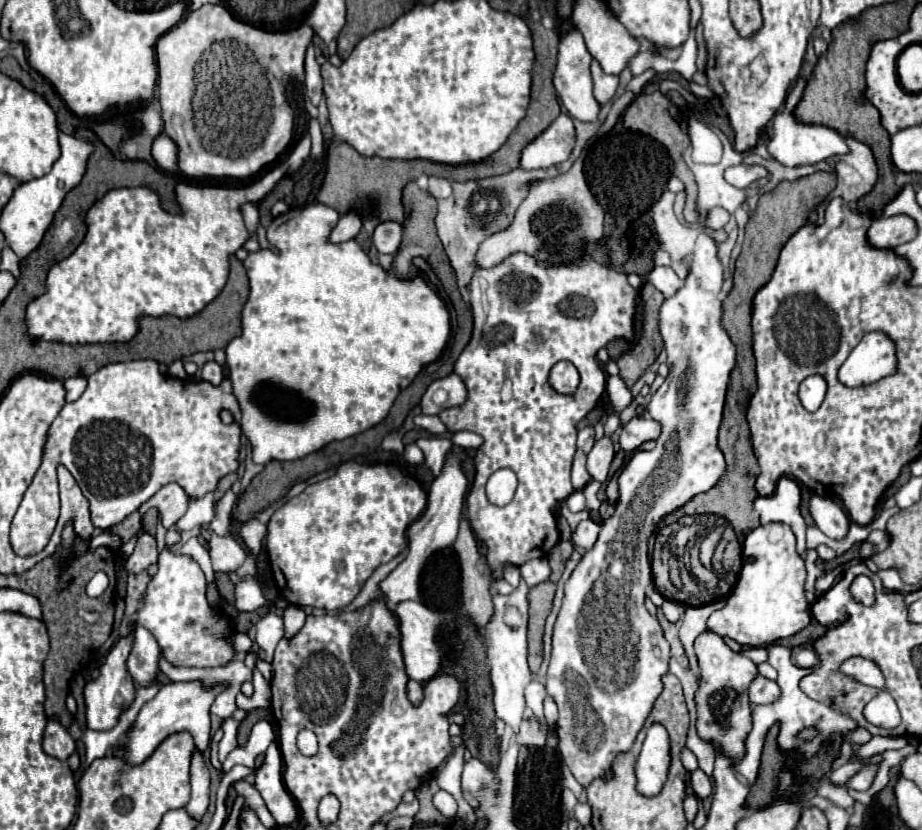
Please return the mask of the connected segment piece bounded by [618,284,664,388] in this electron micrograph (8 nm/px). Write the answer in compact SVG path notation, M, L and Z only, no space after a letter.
M644 284L642 300L644 300L644 334L640 342L618 360L620 378L628 388L636 384L636 380L644 374L644 370L658 358L658 354L664 348L662 336L658 332L658 322L660 322L658 314L664 296L652 284Z

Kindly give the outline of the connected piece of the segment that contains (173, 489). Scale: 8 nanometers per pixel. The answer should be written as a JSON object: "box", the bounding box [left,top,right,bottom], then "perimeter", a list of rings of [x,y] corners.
{"box":[140,482,188,528],"perimeter":[[[170,482],[164,488],[160,488],[144,506],[140,506],[140,515],[143,516],[150,508],[156,508],[160,512],[162,526],[170,528],[176,524],[178,518],[184,516],[188,508],[188,496],[182,490],[182,486],[178,486],[176,482]]]}

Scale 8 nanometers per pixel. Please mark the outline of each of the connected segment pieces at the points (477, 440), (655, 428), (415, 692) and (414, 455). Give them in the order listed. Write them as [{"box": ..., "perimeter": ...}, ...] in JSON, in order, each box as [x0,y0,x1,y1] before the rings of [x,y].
[{"box":[452,430,484,448],"perimeter":[[[462,430],[462,432],[456,432],[456,434],[454,434],[452,442],[454,442],[456,446],[462,446],[462,448],[480,448],[482,442],[484,442],[484,438],[482,438],[480,434],[476,434],[476,432]]]},{"box":[620,416,660,454],"perimeter":[[[636,416],[626,426],[622,426],[622,432],[620,432],[620,448],[630,454],[640,444],[644,444],[646,440],[656,440],[658,436],[660,436],[660,424],[656,420]]]},{"box":[408,680,422,704],"perimeter":[[[410,680],[408,682],[408,698],[412,704],[420,704],[422,702],[422,684],[416,682],[416,680]]]},{"box":[404,444,424,464],"perimeter":[[[408,444],[406,448],[404,448],[404,460],[408,460],[410,464],[424,464],[424,454],[422,454],[422,450],[416,446],[416,444]]]}]

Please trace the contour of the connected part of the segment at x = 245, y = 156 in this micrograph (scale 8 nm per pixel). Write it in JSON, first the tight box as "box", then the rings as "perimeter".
{"box":[158,4,312,178],"perimeter":[[[204,4],[202,8],[190,12],[182,22],[178,22],[158,40],[158,98],[162,104],[164,132],[178,146],[178,168],[184,174],[194,178],[248,178],[276,160],[276,156],[288,146],[294,126],[294,114],[284,96],[286,82],[304,80],[304,52],[306,46],[312,42],[312,34],[312,26],[306,20],[292,30],[268,32],[264,28],[238,20],[224,4]]]}

